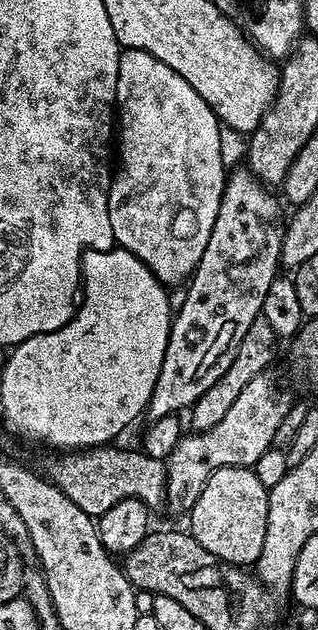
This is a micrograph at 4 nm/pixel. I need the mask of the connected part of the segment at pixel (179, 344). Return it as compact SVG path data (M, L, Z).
M246 166L232 167L226 173L217 222L213 222L213 234L209 234L209 246L205 246L201 262L197 262L195 273L189 277L183 305L180 308L178 305L171 322L161 374L157 374L157 382L147 404L145 416L148 421L182 413L182 408L183 411L190 409L197 398L201 398L201 394L205 394L205 390L209 390L209 386L213 386L213 382L217 382L221 374L229 370L233 354L237 346L241 346L241 338L245 338L245 330L249 330L249 326L253 326L255 319L264 311L273 282L281 272L279 255L283 249L285 231L284 225L279 225L280 197L276 193L275 197L271 192L274 191L260 184Z

